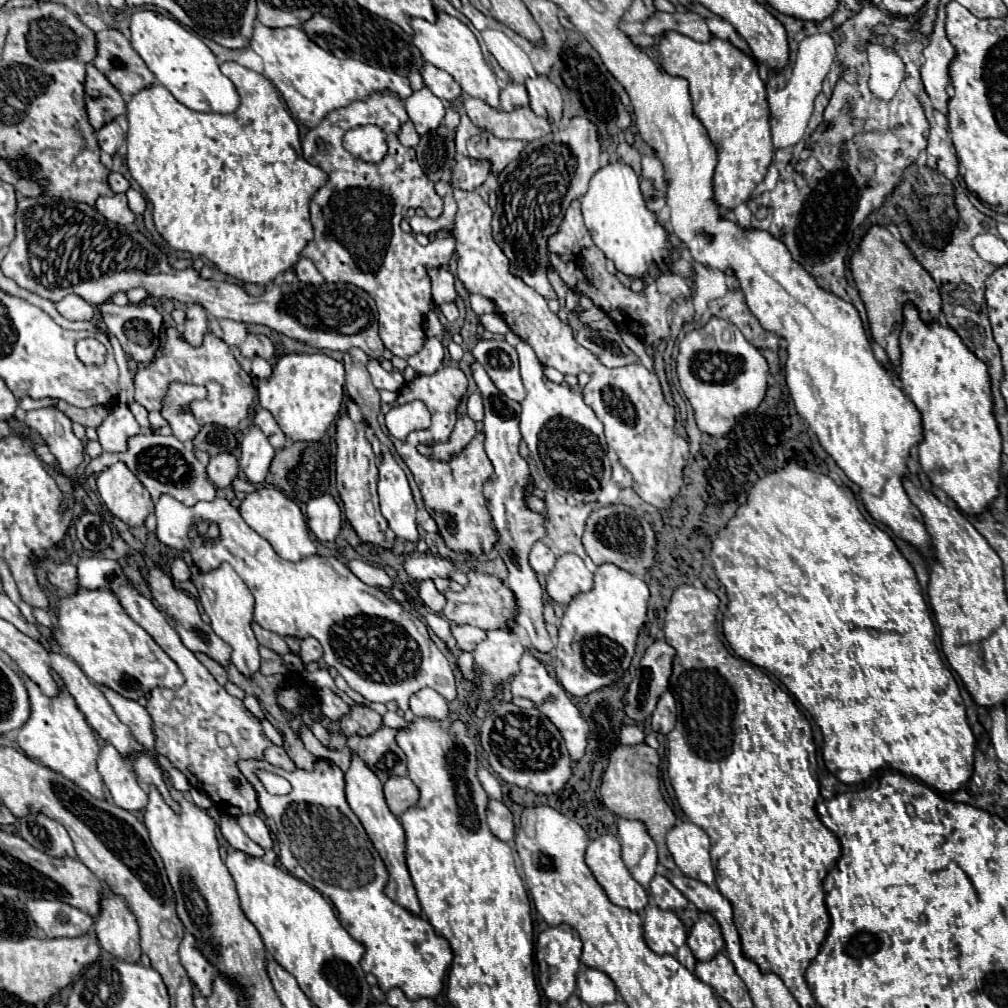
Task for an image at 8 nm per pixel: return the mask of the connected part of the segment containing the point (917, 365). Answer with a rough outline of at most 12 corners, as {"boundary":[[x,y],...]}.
{"boundary":[[904,307],[922,471],[962,513],[998,497],[988,369]]}

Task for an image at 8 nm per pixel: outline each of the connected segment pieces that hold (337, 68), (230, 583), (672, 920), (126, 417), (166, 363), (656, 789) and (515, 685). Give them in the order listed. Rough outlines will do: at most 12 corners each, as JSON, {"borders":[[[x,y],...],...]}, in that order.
{"borders":[[[258,23],[250,47],[290,115],[330,111],[406,77],[338,59],[298,27]],[[228,563],[192,581],[244,677],[260,671],[254,597]],[[652,905],[644,939],[654,953],[674,955],[686,931],[674,911]],[[116,405],[98,427],[108,453],[128,449],[128,439],[142,433],[126,405]],[[170,327],[162,355],[136,373],[136,403],[162,411],[170,383],[204,385],[200,425],[234,429],[252,377],[206,333],[188,347]],[[618,745],[600,803],[642,821],[658,863],[674,871],[666,833],[676,817],[660,793],[660,757]],[[528,651],[512,695],[534,701],[558,727],[572,761],[588,723],[558,681]]]}

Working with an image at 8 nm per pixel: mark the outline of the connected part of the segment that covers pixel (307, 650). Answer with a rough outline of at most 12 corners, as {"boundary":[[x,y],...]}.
{"boundary":[[314,637],[302,639],[304,665],[322,659],[322,645]]}

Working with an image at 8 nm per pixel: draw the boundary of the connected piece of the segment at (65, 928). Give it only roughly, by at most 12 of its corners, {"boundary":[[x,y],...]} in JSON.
{"boundary":[[29,899],[36,926],[48,938],[78,937],[94,923],[56,899]]}

